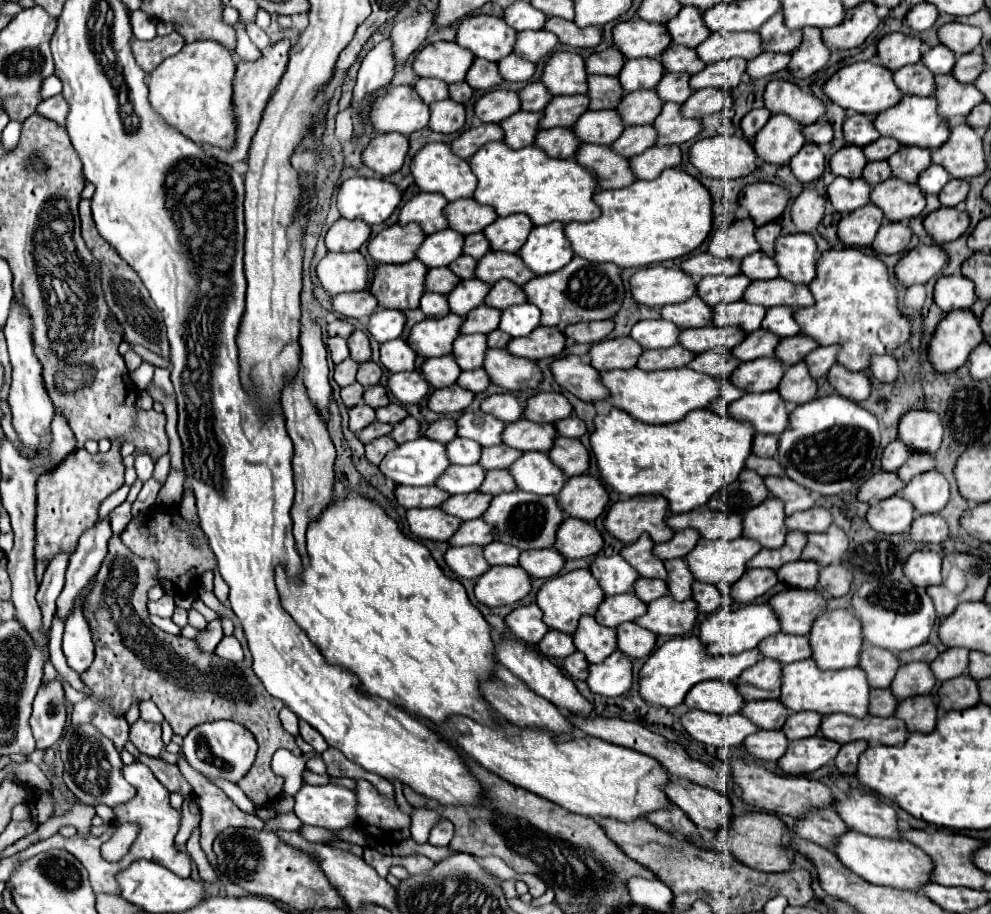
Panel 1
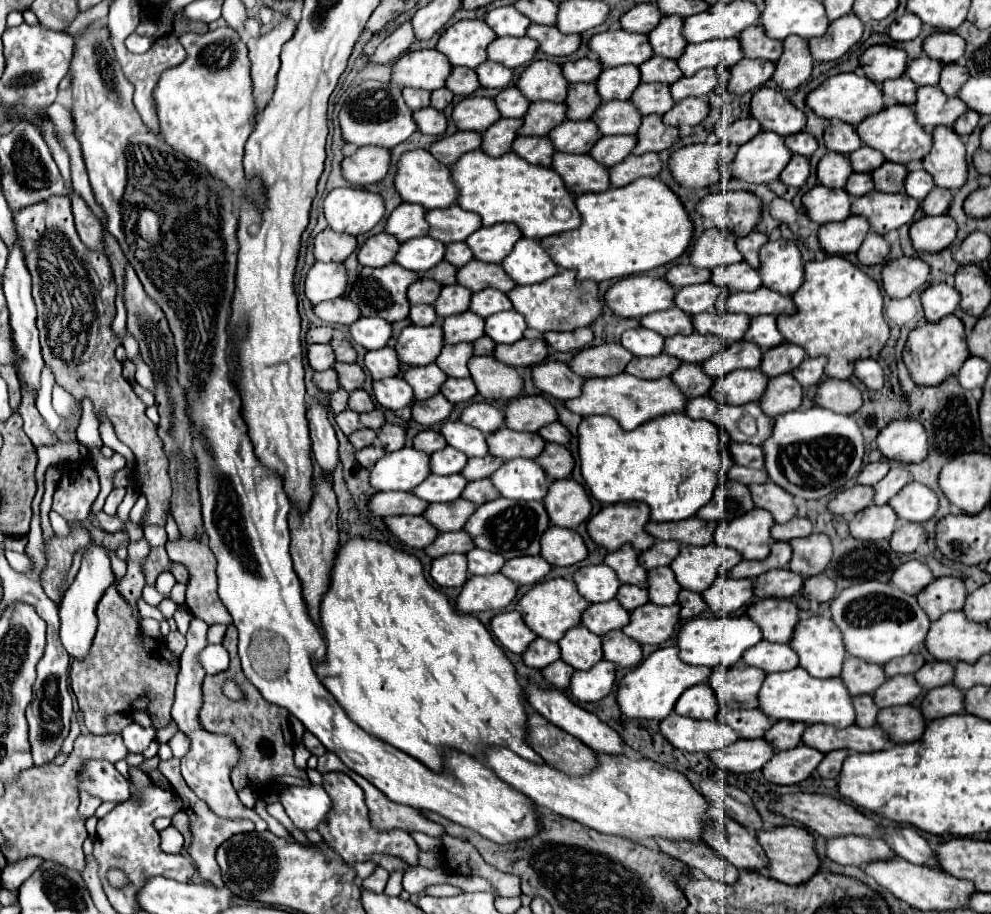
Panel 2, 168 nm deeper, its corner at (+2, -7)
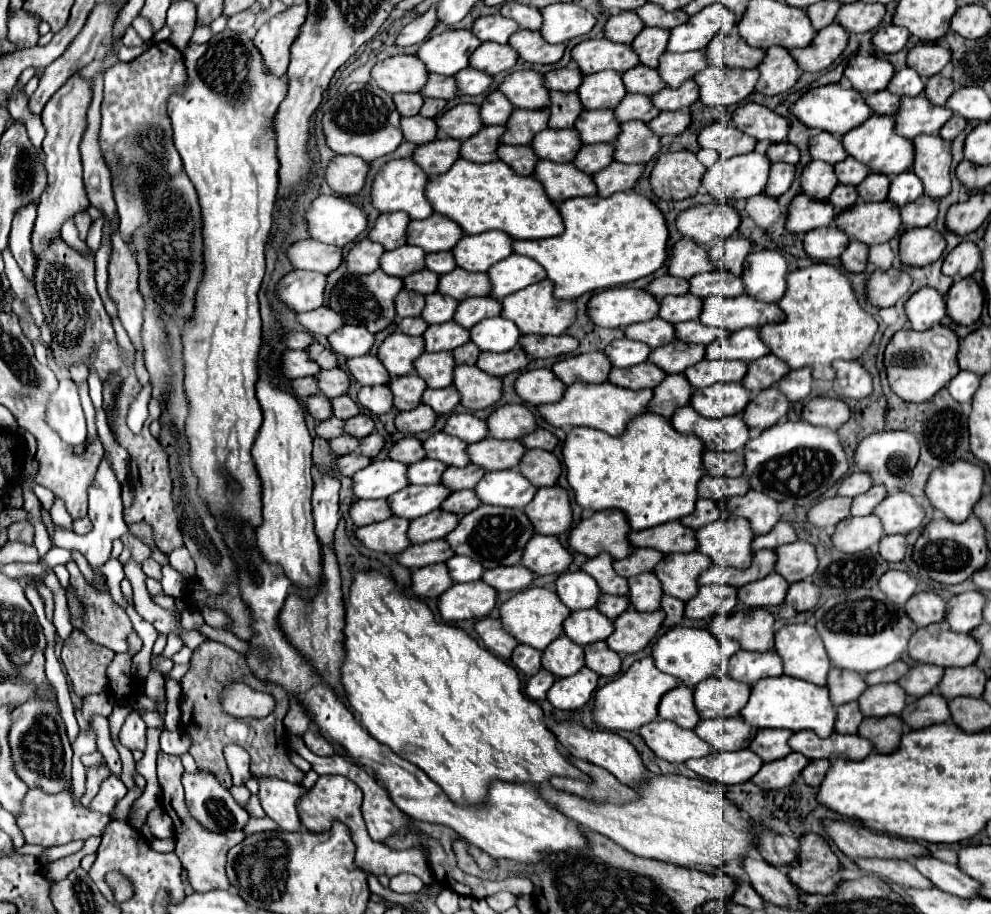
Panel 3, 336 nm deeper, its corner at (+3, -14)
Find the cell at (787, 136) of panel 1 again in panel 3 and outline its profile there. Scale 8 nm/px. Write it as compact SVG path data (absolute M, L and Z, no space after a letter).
M749 152L749 154L743 154L743 156L733 156L733 158L727 158L727 160L717 160L703 176L703 186L707 188L707 192L711 192L717 200L721 202L735 202L739 198L751 198L751 196L757 196L765 190L765 182L769 180L769 158L767 154L763 152Z

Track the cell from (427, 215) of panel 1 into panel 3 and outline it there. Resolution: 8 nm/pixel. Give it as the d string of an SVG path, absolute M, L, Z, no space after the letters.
M391 212L391 214L381 214L375 220L375 226L369 232L369 240L379 242L385 246L385 250L399 248L407 244L407 226L409 226L409 216L401 212Z

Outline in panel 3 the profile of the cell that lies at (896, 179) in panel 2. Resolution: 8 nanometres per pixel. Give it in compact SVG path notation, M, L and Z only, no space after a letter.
M869 174L859 186L857 186L859 196L865 202L881 202L887 200L889 194L889 178L885 174Z

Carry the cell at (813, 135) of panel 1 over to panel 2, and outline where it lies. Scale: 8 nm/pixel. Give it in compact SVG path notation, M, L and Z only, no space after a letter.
M806 131L788 135L788 137L784 139L784 143L786 143L786 147L788 147L792 153L804 155L804 157L810 157L810 155L816 151L816 147L818 147L816 139L814 139L812 135L808 135Z

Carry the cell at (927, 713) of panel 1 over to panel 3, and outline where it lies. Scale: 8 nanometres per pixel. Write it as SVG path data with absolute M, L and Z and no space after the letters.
M883 716L883 718L865 718L859 726L859 736L869 738L877 752L891 754L897 750L901 736L905 732L905 722L901 716Z

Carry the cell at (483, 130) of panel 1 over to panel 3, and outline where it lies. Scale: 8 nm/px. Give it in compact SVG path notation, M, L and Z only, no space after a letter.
M441 138L423 146L417 146L417 150L413 152L413 160L419 162L419 166L429 174L429 176L437 176L447 172L453 162L459 158L459 150L461 150L461 142L455 138Z

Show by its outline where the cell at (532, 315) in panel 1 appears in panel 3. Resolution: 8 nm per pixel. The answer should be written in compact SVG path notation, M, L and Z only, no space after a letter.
M503 316L485 318L479 324L475 324L469 332L471 332L471 340L481 350L489 350L489 352L507 352L521 338L517 324L513 324L511 320L505 320Z

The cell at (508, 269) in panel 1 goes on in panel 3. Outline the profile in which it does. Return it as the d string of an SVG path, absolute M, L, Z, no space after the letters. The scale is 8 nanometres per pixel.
M455 268L453 272L443 274L439 278L439 292L453 296L455 300L465 300L471 296L489 296L491 294L489 274Z

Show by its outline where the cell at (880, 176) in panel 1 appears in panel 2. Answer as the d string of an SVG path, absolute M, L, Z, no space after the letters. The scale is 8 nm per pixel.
M854 173L854 175L850 175L850 179L846 181L844 189L846 189L846 193L848 193L850 197L860 197L860 195L870 193L870 191L874 189L874 183L872 183L872 179L870 179L870 173Z

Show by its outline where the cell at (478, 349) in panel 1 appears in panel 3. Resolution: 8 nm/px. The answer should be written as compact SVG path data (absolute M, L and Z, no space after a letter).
M425 352L415 360L415 372L429 388L445 388L453 384L455 362L451 352Z

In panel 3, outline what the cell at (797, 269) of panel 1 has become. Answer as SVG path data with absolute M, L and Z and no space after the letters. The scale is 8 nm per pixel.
M777 250L753 252L745 260L745 294L761 302L779 302L787 292L789 262Z

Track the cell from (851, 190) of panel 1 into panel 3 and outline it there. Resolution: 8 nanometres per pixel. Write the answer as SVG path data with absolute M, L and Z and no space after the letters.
M799 194L789 204L787 230L793 234L805 234L821 226L831 226L835 222L835 216L837 214L829 202Z

